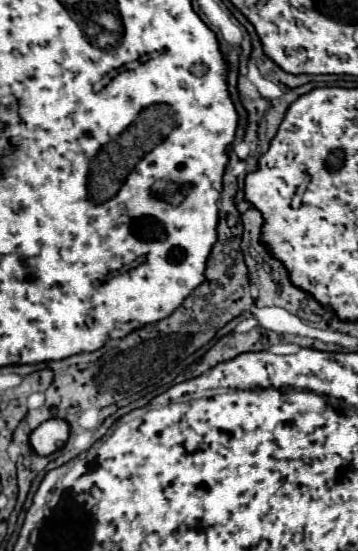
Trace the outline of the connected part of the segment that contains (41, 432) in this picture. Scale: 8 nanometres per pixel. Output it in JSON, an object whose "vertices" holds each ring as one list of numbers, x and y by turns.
{"vertices":[[51,418,37,426,31,436,29,436,29,446,39,454,39,456,49,456,57,452,59,448,65,446,69,438,69,424,59,418]]}

